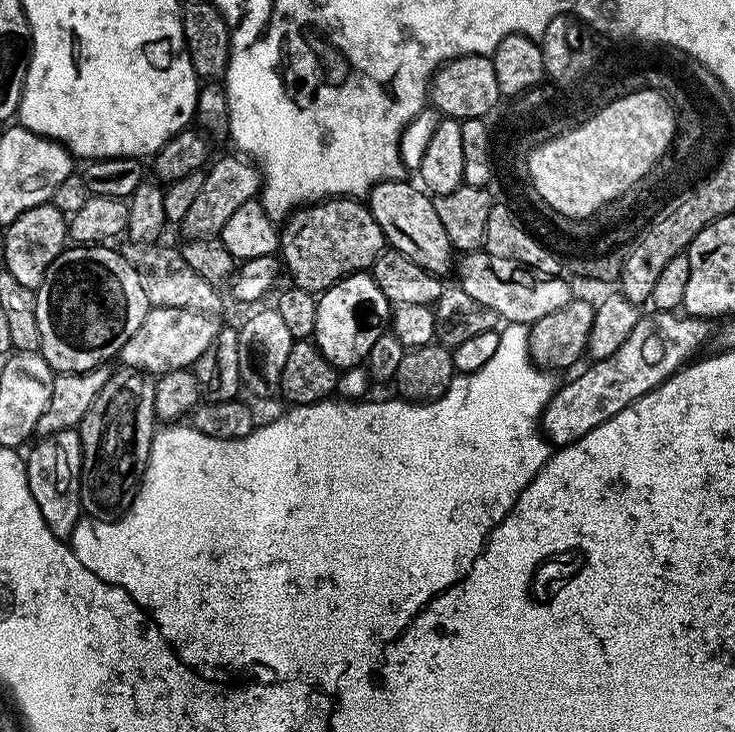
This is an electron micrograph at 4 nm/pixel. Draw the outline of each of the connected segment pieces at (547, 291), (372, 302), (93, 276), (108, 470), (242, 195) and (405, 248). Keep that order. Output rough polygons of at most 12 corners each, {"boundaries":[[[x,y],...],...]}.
{"boundaries":[[[470,252],[458,286],[501,321],[531,326],[574,299],[563,275]],[[368,272],[319,293],[314,342],[337,370],[367,361],[390,305]],[[68,246],[35,289],[53,373],[119,357],[149,305],[112,246]],[[113,371],[78,429],[80,507],[118,520],[158,428],[155,379]],[[243,155],[213,159],[182,221],[187,239],[223,233],[259,197],[259,168]],[[389,178],[366,200],[385,241],[447,277],[454,249],[433,197]]]}

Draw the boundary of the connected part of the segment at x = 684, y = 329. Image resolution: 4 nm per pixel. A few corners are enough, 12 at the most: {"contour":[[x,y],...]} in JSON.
{"contour":[[641,315],[561,383],[542,431],[576,446],[709,343],[703,316]]}

